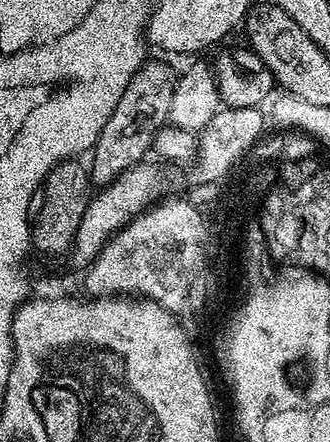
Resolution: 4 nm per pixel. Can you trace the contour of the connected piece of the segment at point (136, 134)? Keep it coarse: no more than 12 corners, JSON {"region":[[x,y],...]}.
{"region":[[144,62],[90,155],[109,185],[152,153],[177,70]]}

